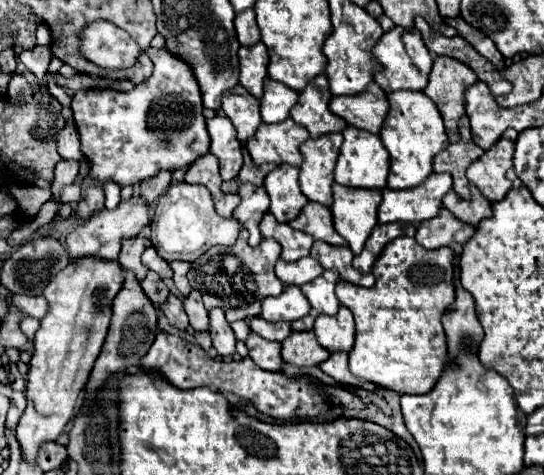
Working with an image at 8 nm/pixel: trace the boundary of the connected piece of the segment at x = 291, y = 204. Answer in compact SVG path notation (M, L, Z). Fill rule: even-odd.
M290 164L276 166L266 176L264 188L270 196L270 212L278 222L292 222L308 202L298 186L298 168Z

